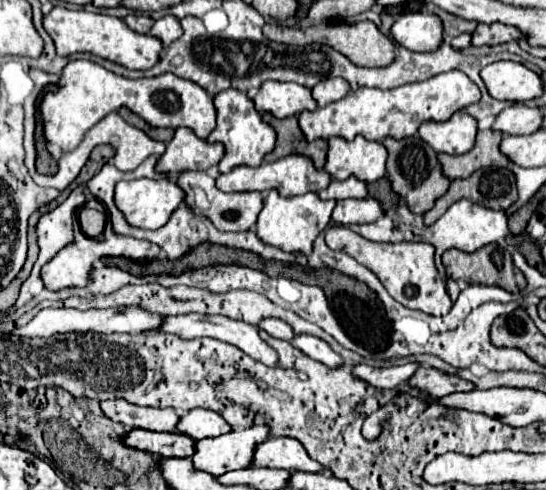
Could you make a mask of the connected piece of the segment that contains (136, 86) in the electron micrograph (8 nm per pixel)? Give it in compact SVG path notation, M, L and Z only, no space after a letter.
M77 59L69 61L63 67L55 91L45 93L39 103L43 117L43 135L49 143L59 145L63 153L69 153L83 141L83 135L97 121L101 121L107 113L117 111L119 107L131 109L151 127L187 127L199 139L207 139L207 135L215 127L213 97L193 81L175 77L173 73L163 73L151 79L125 79L93 61Z

